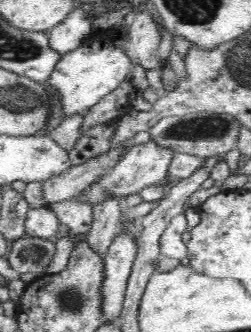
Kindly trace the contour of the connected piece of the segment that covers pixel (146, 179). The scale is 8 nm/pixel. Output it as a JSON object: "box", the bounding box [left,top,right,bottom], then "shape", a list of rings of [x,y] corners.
{"box":[70,140,174,207],"shape":[[[151,140],[138,145],[132,143],[129,145],[121,159],[111,169],[108,169],[100,178],[94,179],[88,186],[85,186],[75,198],[70,199],[75,199],[77,202],[81,202],[81,204],[87,204],[92,207],[96,206],[96,204],[100,204],[100,202],[104,202],[104,200],[108,200],[108,198],[113,198],[113,200],[120,200],[122,202],[123,198],[130,196],[130,194],[139,193],[145,186],[156,184],[164,179],[168,179],[167,166],[170,157],[173,154],[174,152],[171,150],[158,148]]]}

